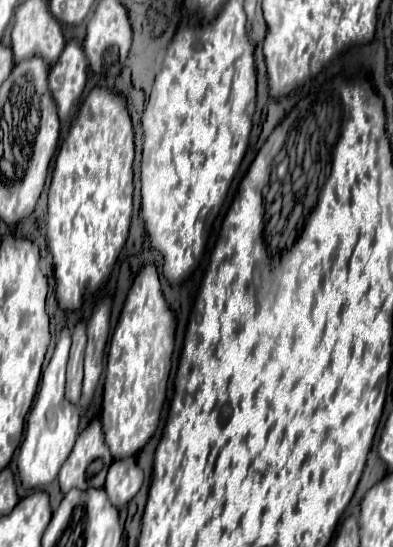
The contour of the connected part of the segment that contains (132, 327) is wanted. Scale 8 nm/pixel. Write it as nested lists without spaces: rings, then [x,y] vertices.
[[[146,264],[140,268],[128,290],[108,350],[102,394],[102,428],[106,444],[116,460],[138,454],[158,426],[166,398],[166,384],[174,350],[174,330],[176,322],[164,300],[156,266]]]

